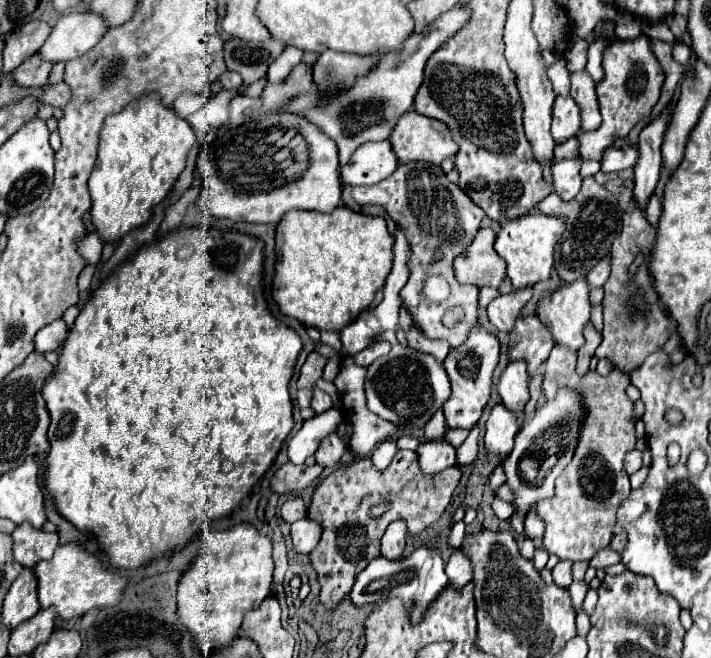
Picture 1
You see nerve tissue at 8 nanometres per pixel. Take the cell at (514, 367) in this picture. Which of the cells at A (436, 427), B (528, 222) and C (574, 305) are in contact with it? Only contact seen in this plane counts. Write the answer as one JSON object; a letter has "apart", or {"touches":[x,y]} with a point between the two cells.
{"A":"apart","B":"apart","C":"apart"}

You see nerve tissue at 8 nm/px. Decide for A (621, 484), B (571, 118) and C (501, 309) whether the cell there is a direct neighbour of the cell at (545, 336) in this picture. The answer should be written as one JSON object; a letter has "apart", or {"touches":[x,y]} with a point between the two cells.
{"A":{"touches":[548,356]},"B":"apart","C":{"touches":[514,323]}}

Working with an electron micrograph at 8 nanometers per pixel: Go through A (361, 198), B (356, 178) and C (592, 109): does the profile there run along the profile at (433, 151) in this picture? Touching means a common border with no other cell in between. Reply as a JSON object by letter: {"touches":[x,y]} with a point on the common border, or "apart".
{"A":{"touches":[420,160]},"B":{"touches":[393,151]},"C":"apart"}

